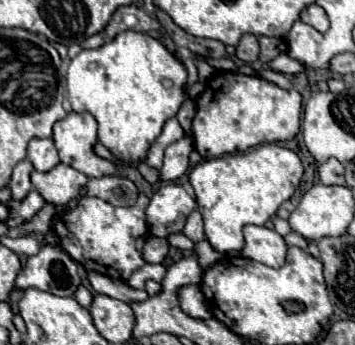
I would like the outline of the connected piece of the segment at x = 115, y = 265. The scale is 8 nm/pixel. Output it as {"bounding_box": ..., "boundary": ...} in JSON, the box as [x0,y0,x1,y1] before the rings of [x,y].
{"bounding_box":[63,195,149,281],"boundary":[[[83,195],[75,209],[63,213],[63,249],[79,261],[85,269],[111,275],[113,279],[127,281],[133,271],[143,267],[141,247],[147,239],[145,209],[149,205],[147,195],[139,195],[131,207],[113,207],[101,199]]]}

